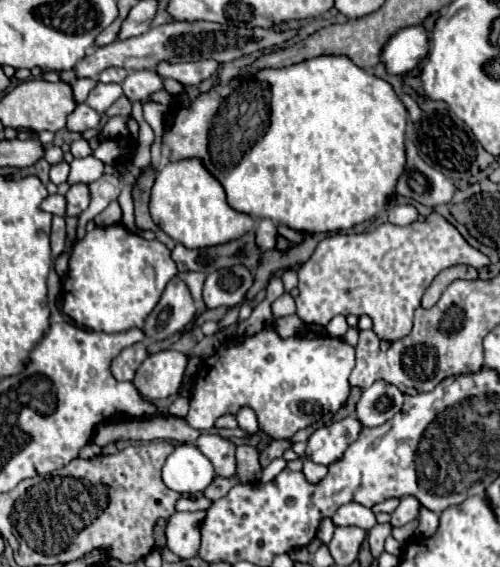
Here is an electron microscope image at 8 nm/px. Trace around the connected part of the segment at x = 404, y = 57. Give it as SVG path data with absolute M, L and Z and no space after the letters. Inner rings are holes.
M422 25L406 27L394 37L390 37L390 41L384 45L382 61L386 63L386 69L392 75L408 73L428 55L430 47L430 33Z

